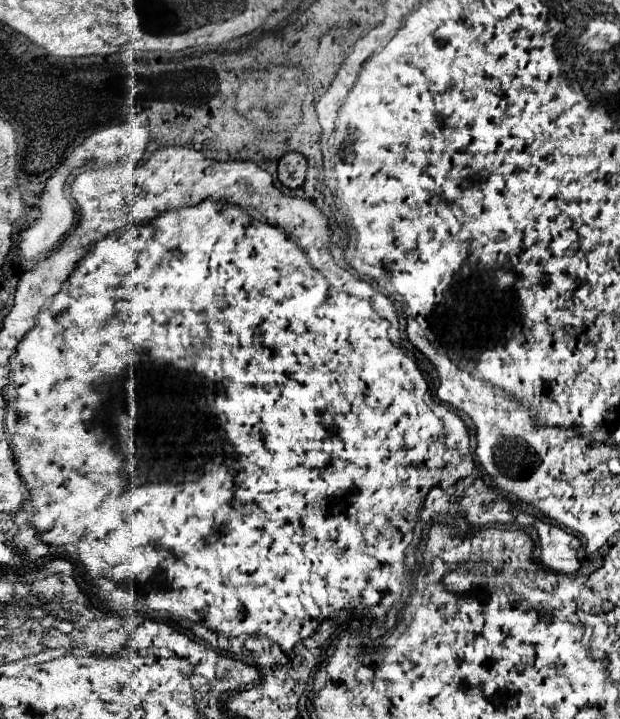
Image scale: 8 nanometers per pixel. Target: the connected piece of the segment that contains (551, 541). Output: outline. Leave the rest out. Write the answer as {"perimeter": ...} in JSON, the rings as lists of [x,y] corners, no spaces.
{"perimeter":[[[555,525],[541,527],[539,531],[539,563],[559,571],[559,573],[573,573],[579,569],[579,557],[577,551],[581,547],[581,541]]]}

